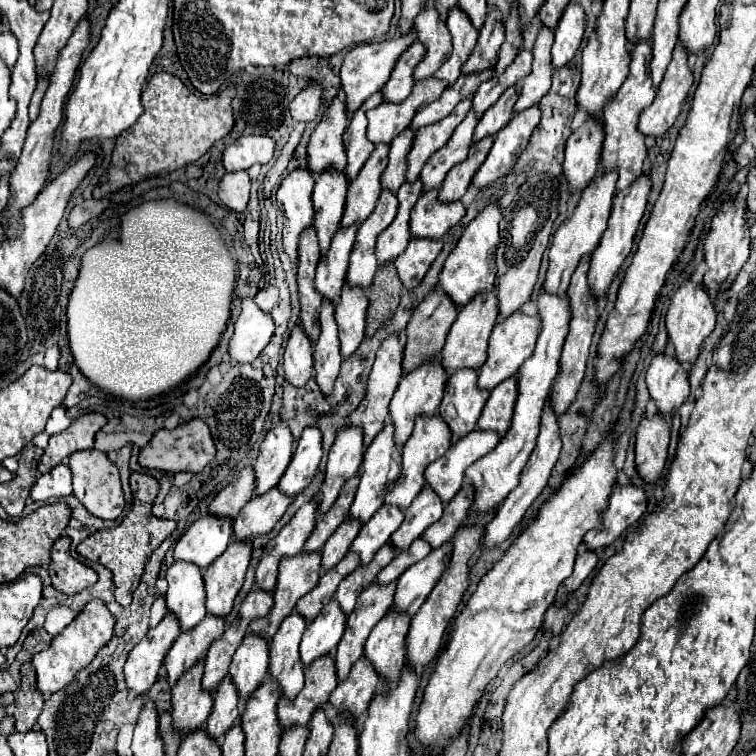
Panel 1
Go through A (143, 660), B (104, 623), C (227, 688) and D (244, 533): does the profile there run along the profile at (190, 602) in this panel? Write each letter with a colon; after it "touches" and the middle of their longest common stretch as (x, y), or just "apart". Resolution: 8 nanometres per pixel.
A: touches (176, 619)
B: apart
C: apart
D: apart

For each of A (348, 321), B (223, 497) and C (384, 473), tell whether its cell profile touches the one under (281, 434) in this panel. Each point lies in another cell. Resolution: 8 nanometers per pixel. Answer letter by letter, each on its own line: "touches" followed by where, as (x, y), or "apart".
A: apart
B: touches (254, 480)
C: apart

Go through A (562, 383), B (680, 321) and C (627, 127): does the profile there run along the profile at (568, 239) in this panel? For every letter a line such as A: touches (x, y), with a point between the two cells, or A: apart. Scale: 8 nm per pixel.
A: touches (573, 273)
B: apart
C: touches (616, 180)

